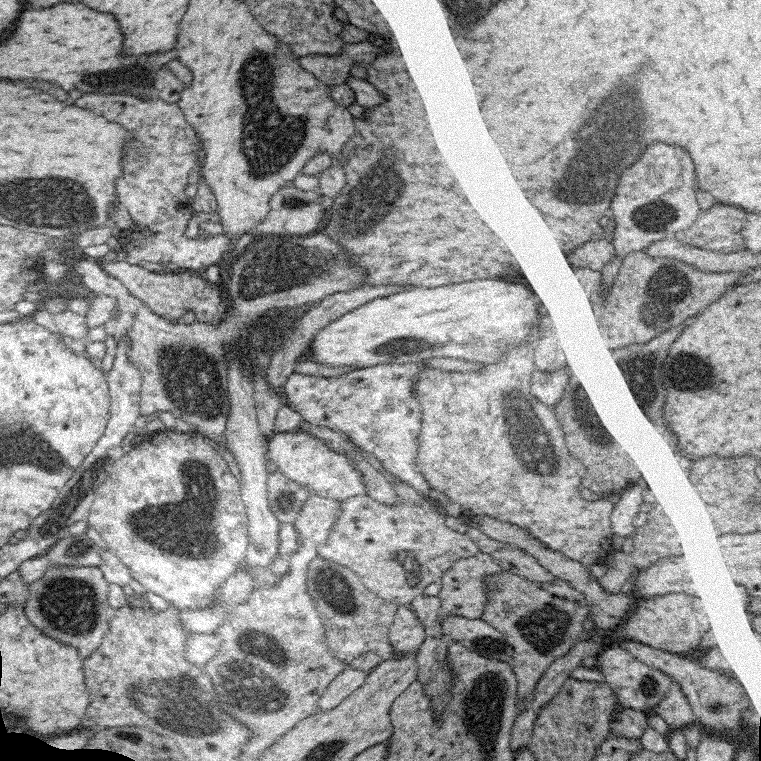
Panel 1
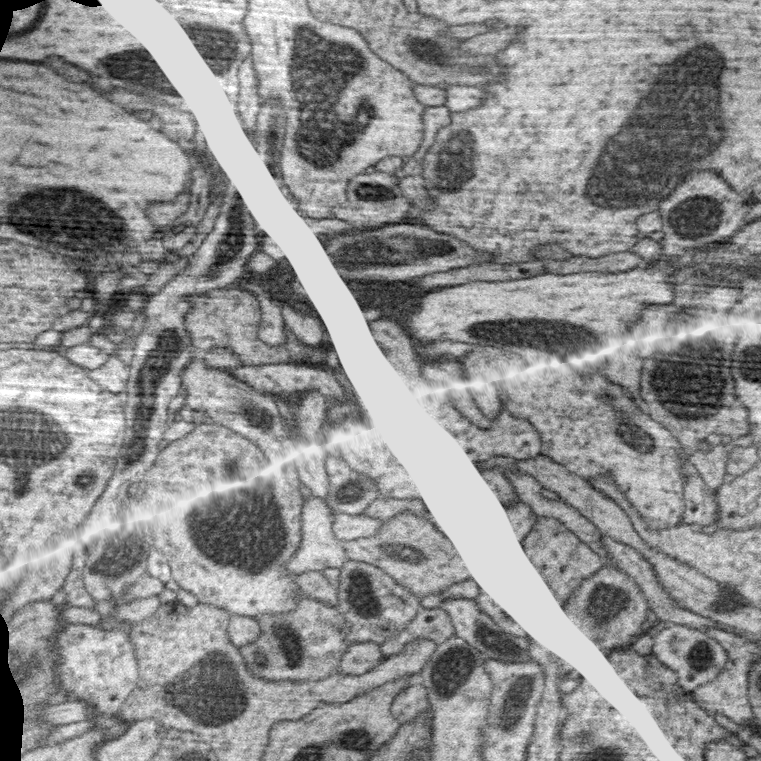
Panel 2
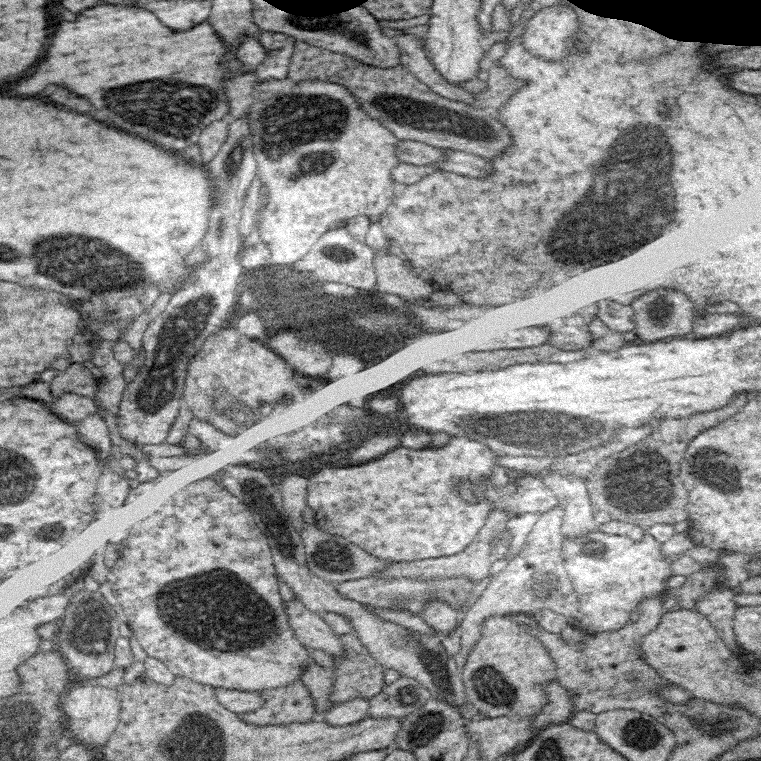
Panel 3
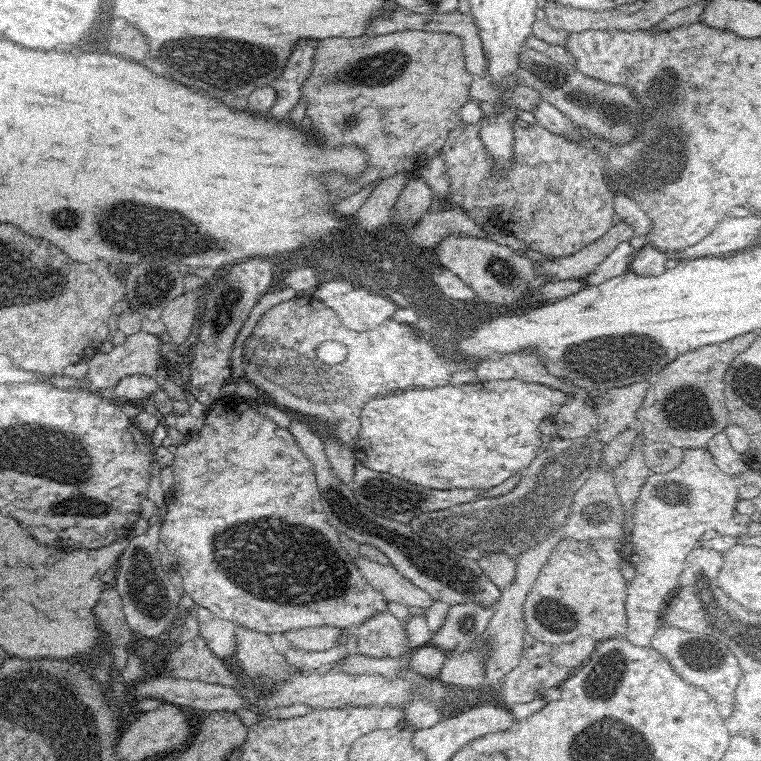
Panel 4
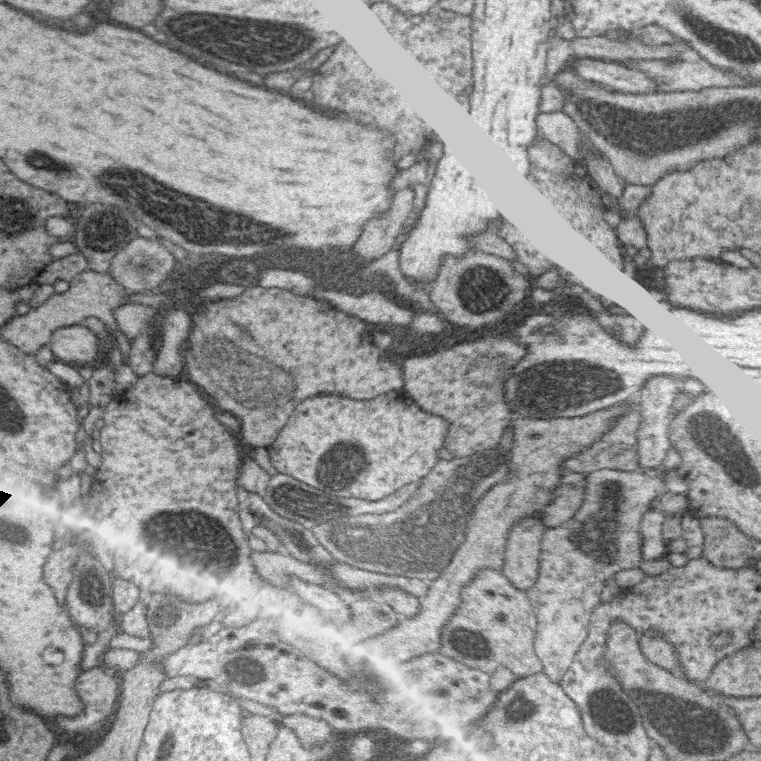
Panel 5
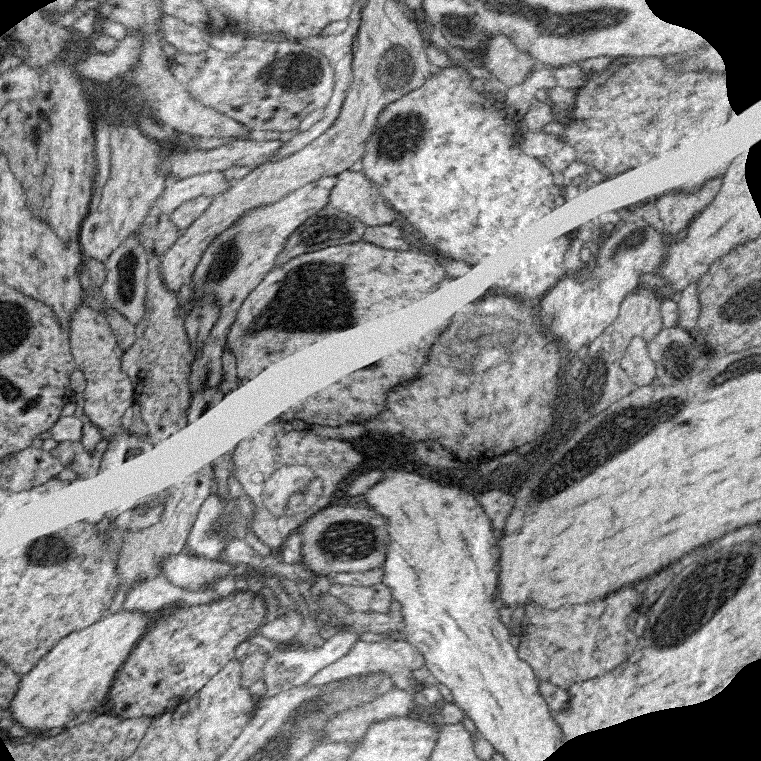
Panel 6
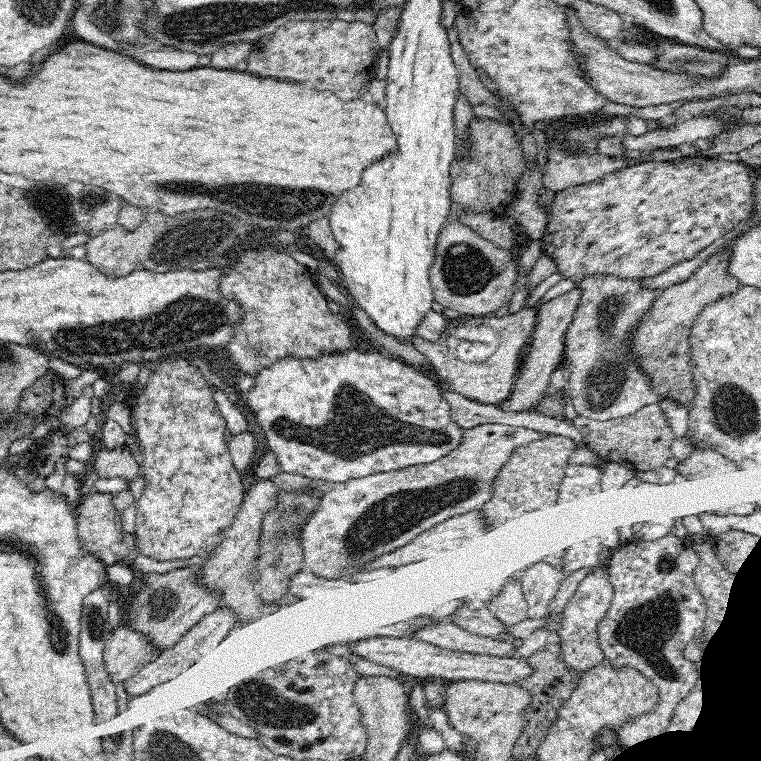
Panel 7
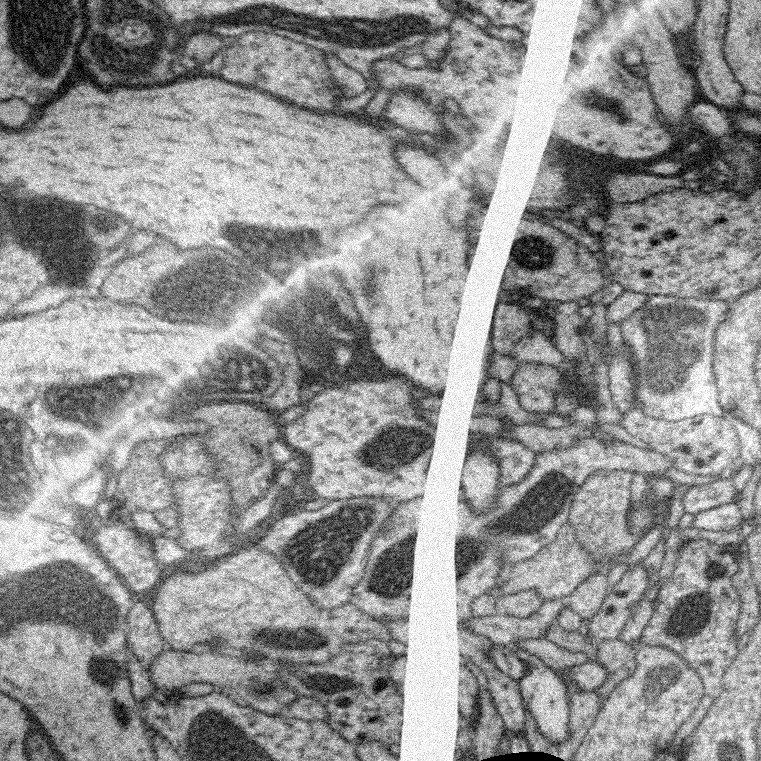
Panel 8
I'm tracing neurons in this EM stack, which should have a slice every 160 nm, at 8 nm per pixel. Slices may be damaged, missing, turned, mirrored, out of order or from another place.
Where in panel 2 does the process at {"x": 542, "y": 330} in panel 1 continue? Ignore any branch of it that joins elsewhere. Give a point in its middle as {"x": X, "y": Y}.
{"x": 626, "y": 363}

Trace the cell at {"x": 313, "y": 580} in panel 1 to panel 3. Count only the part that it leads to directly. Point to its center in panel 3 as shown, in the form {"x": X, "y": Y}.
{"x": 356, "y": 675}

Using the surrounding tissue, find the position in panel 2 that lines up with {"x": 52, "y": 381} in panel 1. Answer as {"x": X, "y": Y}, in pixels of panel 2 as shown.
{"x": 70, "y": 399}

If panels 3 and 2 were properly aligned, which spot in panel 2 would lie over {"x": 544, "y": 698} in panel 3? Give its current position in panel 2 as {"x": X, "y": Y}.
{"x": 605, "y": 611}

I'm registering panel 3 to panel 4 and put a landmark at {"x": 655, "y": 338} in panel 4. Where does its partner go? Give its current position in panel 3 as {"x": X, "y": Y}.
{"x": 622, "y": 417}

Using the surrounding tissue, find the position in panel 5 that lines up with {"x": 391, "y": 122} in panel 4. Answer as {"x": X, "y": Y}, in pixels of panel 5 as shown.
{"x": 379, "y": 127}

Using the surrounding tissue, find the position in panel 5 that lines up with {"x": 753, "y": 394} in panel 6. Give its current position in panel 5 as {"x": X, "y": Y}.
{"x": 79, "y": 144}

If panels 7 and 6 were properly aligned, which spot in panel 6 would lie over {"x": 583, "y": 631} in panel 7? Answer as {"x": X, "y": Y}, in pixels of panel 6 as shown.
{"x": 47, "y": 301}

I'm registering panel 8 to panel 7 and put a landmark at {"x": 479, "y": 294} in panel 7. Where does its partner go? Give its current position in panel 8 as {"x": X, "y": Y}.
{"x": 540, "y": 274}

